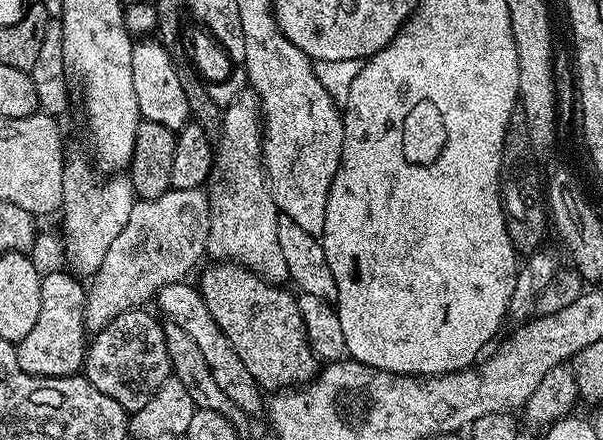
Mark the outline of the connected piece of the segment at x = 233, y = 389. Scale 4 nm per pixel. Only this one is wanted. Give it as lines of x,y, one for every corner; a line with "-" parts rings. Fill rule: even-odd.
177,281
171,285
165,285
156,295
158,301
157,312
161,314
166,321
176,323
180,331
185,331
188,336
196,342
196,348
204,355
205,361
208,362
208,368
212,371
213,377
216,378
216,384
236,407
240,407
247,415
263,412
264,396
263,390
252,379
248,367
244,367
244,359
236,355
230,340
220,331
216,319
212,319
212,311
208,311
208,303
204,303
201,288
190,286
186,281

